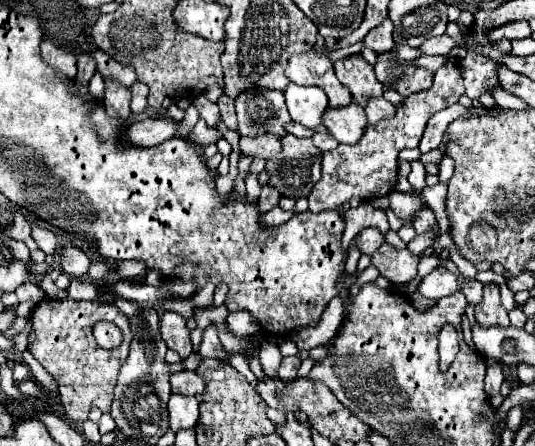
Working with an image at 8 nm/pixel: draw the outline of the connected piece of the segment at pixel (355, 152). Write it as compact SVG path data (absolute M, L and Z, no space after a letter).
M445 63L433 79L433 87L429 91L421 91L405 99L403 107L397 109L397 117L391 121L383 121L377 125L367 125L367 131L355 145L337 145L333 151L323 153L323 173L315 183L309 195L309 211L319 213L325 209L339 211L345 201L357 197L361 201L375 201L383 195L389 195L397 185L399 173L399 151L405 147L417 147L427 125L431 113L457 103L457 99L465 93L463 79L459 67L455 63Z

